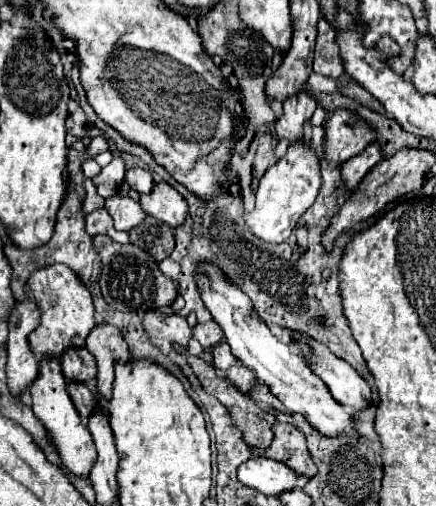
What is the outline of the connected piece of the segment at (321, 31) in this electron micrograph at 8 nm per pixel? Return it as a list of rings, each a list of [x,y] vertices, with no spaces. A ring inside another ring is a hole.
[[[326,19],[318,21],[318,37],[314,49],[314,71],[330,79],[338,79],[344,73],[344,61],[336,43],[336,31]]]

